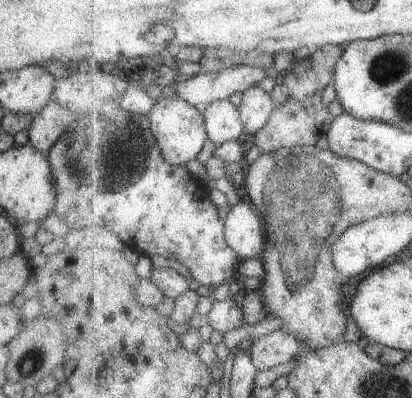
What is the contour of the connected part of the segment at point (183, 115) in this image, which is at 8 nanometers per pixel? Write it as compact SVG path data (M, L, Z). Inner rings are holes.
M175 96L174 98L160 98L151 116L154 123L154 134L158 144L163 150L164 156L175 165L186 165L192 162L204 150L209 132L206 126L206 115L202 108Z

